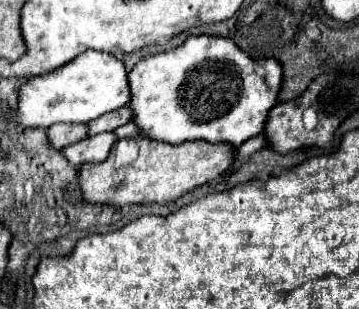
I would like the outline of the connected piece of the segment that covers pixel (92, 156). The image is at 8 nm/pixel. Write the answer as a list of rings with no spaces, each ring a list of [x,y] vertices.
[[[102,133],[102,135],[94,135],[88,137],[84,141],[78,141],[74,145],[64,147],[64,155],[68,157],[68,161],[76,167],[84,165],[84,163],[96,163],[96,161],[104,161],[110,153],[110,147],[118,141],[116,133]]]

